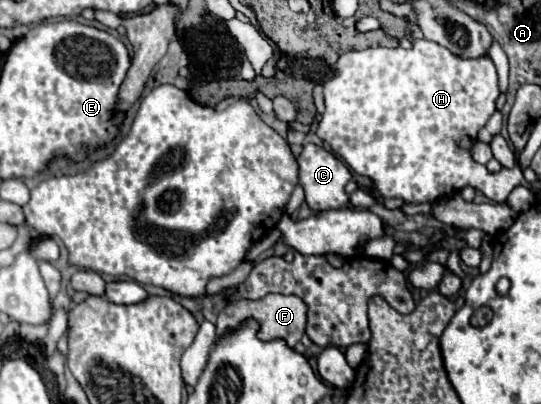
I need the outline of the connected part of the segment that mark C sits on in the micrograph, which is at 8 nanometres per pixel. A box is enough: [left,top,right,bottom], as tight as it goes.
[296,144,352,212]

